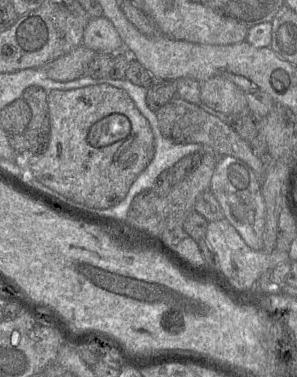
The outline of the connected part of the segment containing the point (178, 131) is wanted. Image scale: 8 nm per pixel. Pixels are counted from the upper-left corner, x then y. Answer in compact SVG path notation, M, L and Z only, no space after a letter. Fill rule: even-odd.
M173 97L168 103L163 105L160 109L156 111L156 117L158 125L162 135L174 143L179 144L191 144L196 143L202 145L206 150L212 150L219 156L233 156L245 162L260 179L260 190L262 177L264 175L264 164L262 161L255 155L251 145L246 142L242 137L240 137L230 125L224 123L215 116L212 116L205 112L198 105L189 103L185 100L182 100L179 97Z

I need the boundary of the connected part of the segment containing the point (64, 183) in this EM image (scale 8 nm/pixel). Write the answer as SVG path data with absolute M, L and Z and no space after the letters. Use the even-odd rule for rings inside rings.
M108 84L46 92L49 142L43 153L24 158L23 175L33 175L43 185L90 208L105 209L117 205L154 156L154 137L149 122L124 90Z

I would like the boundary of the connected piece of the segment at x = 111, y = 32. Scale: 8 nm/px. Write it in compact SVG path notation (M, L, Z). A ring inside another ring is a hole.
M103 16L90 18L82 44L96 53L115 55L125 52L124 44L113 24Z

